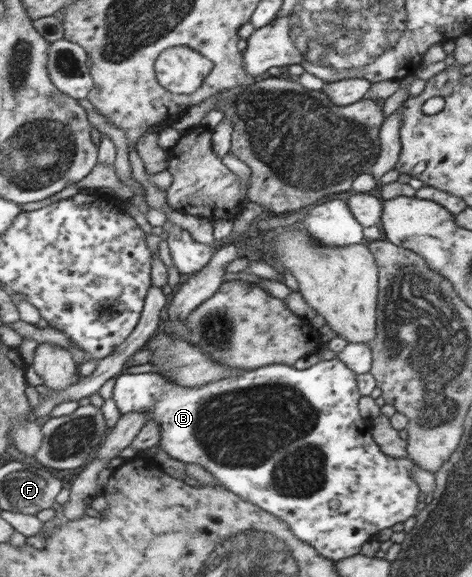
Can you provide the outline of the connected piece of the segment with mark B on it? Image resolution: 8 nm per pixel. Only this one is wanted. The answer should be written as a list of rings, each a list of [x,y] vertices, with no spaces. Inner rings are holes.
[[[335,357],[330,360],[318,361],[303,370],[297,370],[293,365],[285,365],[284,363],[269,364],[245,370],[232,378],[213,381],[199,387],[183,387],[180,384],[168,382],[163,375],[152,370],[149,374],[127,370],[116,379],[112,398],[123,415],[147,413],[150,419],[156,420],[160,424],[159,444],[171,458],[187,464],[198,464],[227,490],[234,492],[244,501],[252,502],[269,514],[280,518],[293,536],[301,539],[301,542],[309,543],[309,546],[312,546],[317,554],[323,558],[337,561],[354,554],[362,554],[366,550],[365,542],[377,540],[377,534],[381,534],[381,530],[389,530],[390,527],[397,526],[397,523],[405,522],[407,518],[417,518],[423,500],[421,486],[417,486],[417,478],[413,478],[413,467],[416,466],[414,460],[407,456],[403,458],[387,456],[381,452],[381,448],[375,444],[373,434],[371,434],[373,421],[370,417],[363,418],[359,414],[359,394],[360,392],[357,392],[357,386],[355,386],[355,373]]]

